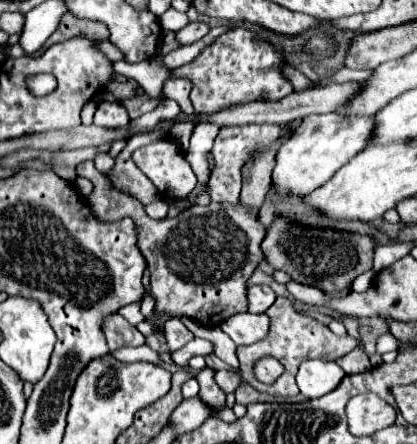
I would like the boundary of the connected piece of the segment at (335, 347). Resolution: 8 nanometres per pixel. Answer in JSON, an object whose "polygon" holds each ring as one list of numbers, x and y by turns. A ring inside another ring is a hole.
{"polygon":[[277,297,274,304,266,311,266,314,270,316,270,340,262,340,262,350,254,350,254,356,240,356,240,370,238,372,216,374,216,384,226,394,234,392,242,382,246,382,252,388,256,388,258,392,266,392,266,394,272,394,272,396,296,396,298,386,296,386,294,378,296,378,298,366,304,360,312,360,312,358,336,360,336,358,344,356,344,354,348,354,356,348,356,340,352,336,336,336,326,324,318,322,312,316,306,316,306,314,298,312,294,308,294,304,286,297],[264,356,272,356,284,366,282,376,272,384,262,384,254,376,254,364]]}

